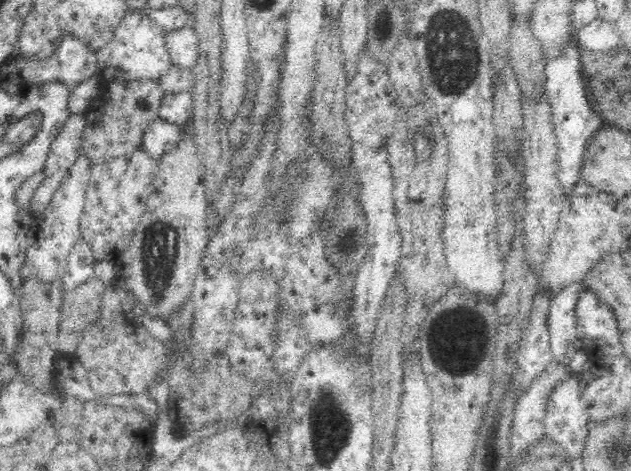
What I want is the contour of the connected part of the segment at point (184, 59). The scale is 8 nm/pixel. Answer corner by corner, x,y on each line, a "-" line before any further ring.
193,25
166,33
165,48
173,65
194,69
199,58
199,39

